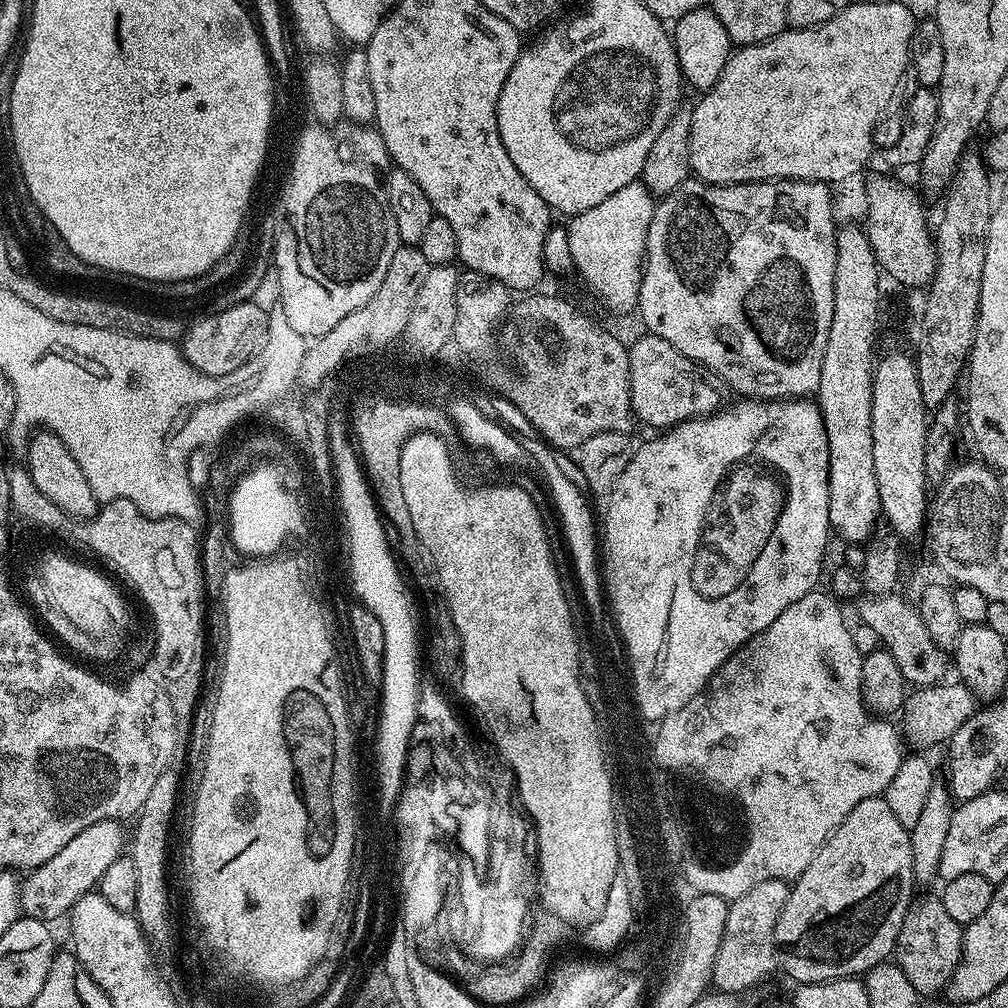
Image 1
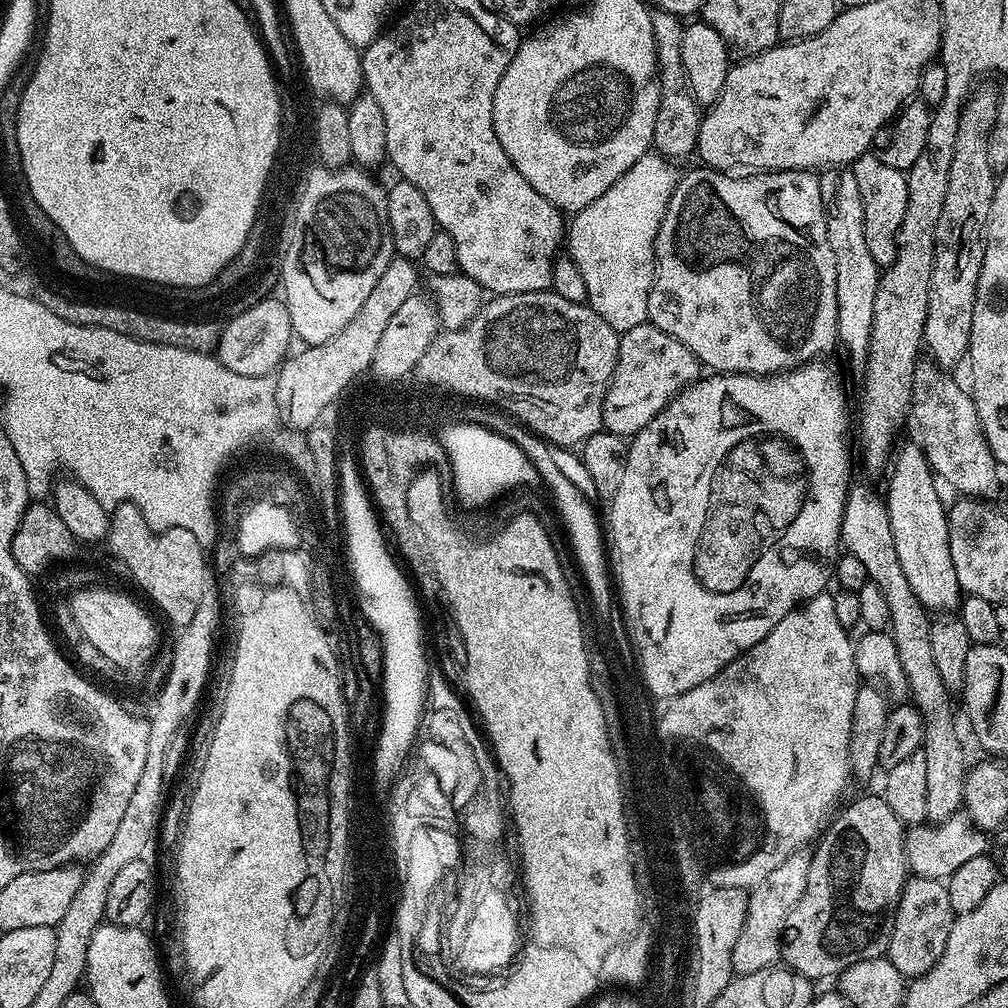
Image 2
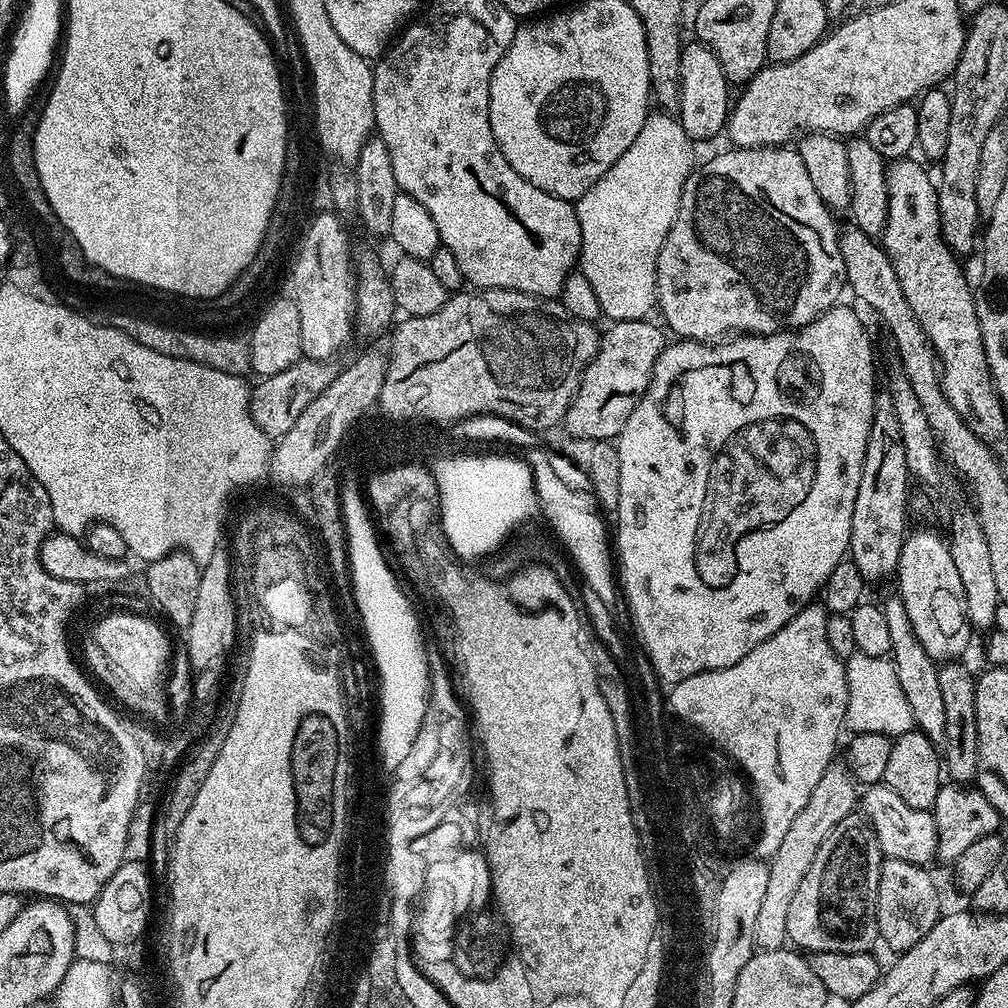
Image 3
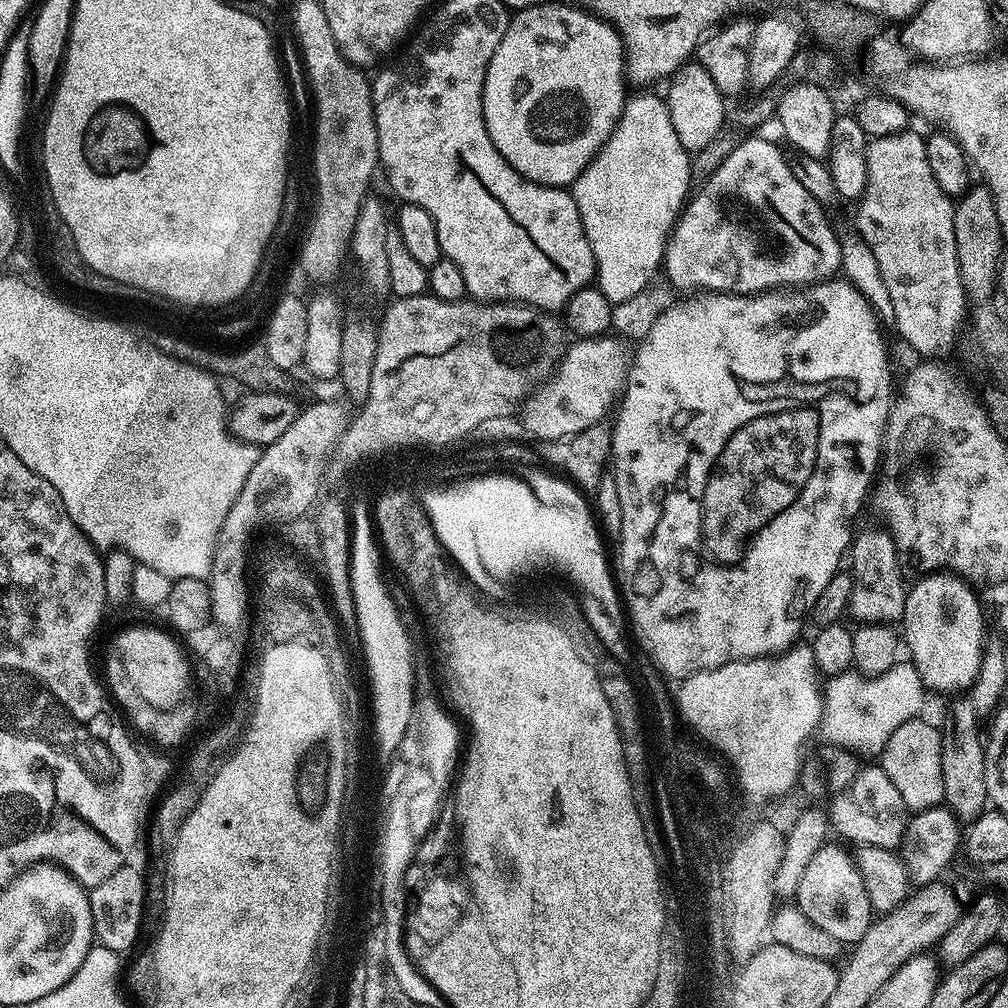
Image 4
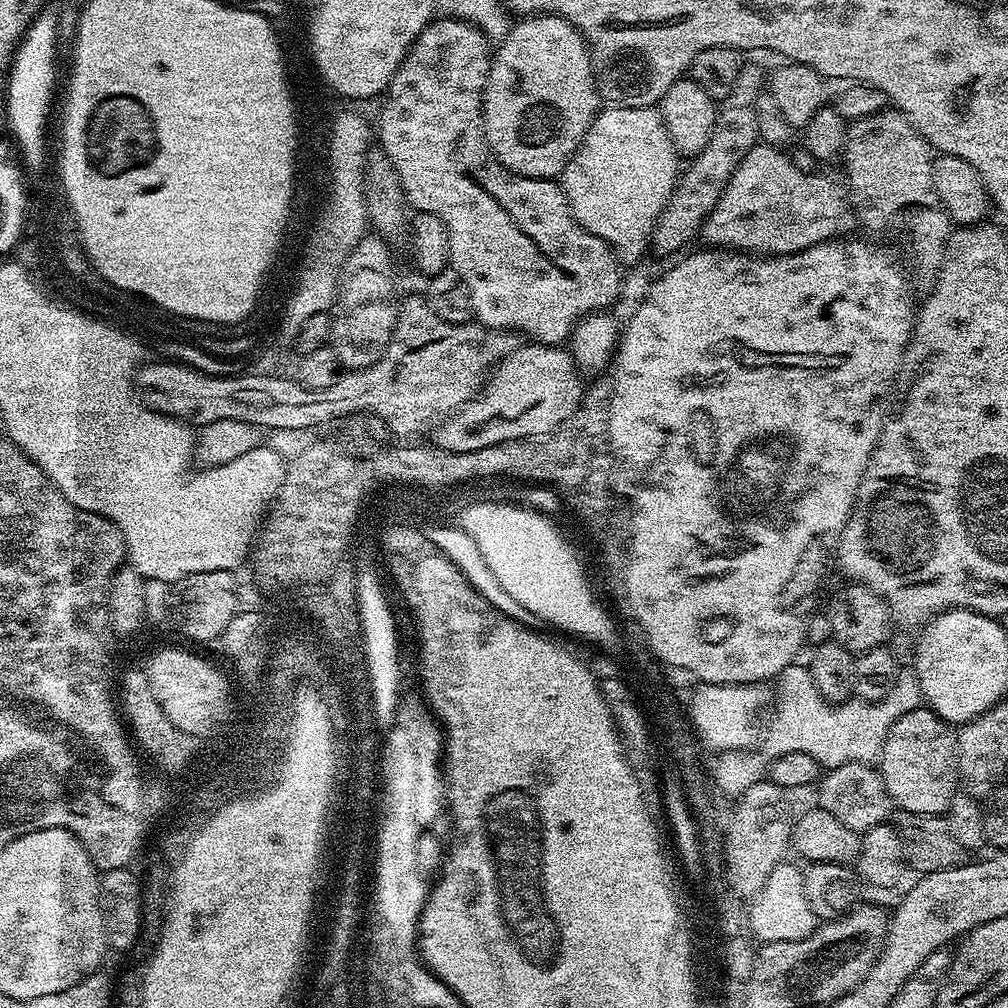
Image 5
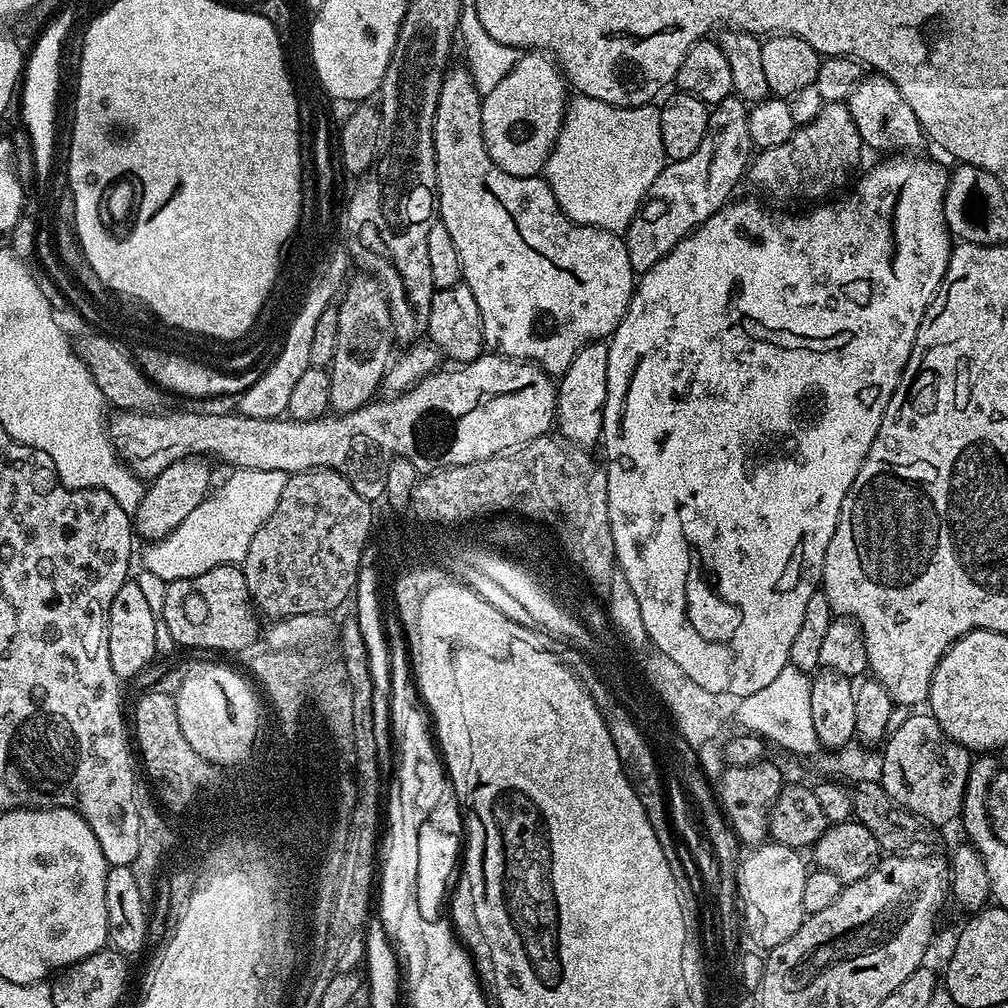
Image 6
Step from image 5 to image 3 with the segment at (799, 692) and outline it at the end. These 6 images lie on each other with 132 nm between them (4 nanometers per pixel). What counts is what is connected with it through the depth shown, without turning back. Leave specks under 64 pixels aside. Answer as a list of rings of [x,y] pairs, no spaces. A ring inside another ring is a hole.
[[[857,651],[846,661],[844,669],[848,683],[848,705],[844,718],[853,733],[873,732],[895,738],[913,731],[916,719],[908,695],[888,656],[871,656]]]

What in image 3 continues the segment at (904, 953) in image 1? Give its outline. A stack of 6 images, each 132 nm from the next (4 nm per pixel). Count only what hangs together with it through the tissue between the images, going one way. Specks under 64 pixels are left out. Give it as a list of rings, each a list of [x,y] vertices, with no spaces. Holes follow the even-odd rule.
[[[885,859],[880,868],[878,898],[876,899],[876,930],[881,941],[888,943],[892,954],[908,952],[940,921],[940,892],[936,880],[923,864]]]

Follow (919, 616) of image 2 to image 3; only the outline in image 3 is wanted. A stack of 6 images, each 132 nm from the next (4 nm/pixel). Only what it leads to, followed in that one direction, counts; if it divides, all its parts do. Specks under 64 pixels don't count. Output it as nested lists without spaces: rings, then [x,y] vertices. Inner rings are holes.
[[[892,594],[882,600],[882,607],[886,614],[886,623],[890,629],[892,650],[890,659],[896,667],[898,678],[902,682],[904,692],[908,695],[910,708],[916,719],[915,727],[926,733],[934,742],[943,741],[946,734],[946,709],[942,702],[942,689],[938,686],[938,664],[930,658],[910,624],[910,614],[900,600],[899,595]]]

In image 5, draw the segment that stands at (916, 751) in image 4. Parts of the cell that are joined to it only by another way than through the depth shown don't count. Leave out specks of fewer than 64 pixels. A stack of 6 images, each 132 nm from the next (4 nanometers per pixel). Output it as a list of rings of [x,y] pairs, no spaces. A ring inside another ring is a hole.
[[[927,706],[902,714],[902,718],[890,726],[888,741],[884,743],[884,752],[878,761],[878,771],[884,779],[888,799],[897,809],[918,816],[947,813],[958,791],[956,732],[953,725]]]

